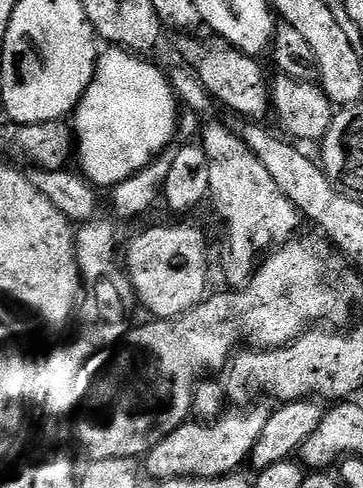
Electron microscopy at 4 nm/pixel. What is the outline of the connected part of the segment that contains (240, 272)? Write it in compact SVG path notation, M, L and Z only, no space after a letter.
M213 121L202 131L199 145L204 149L205 158L209 163L209 197L225 223L225 241L229 244L225 249L225 254L221 257L221 273L225 276L225 281L229 284L226 286L230 290L244 289L258 268L259 258L257 259L257 256L264 249L269 251L274 247L284 245L286 241L294 240L298 236L297 228L300 227L301 221L303 222L303 217L293 206L291 199L287 199L287 195L283 195L283 191L279 191L279 183L275 183L275 179L271 179L267 167L263 167L263 163L259 163L259 159L241 138L240 132L236 128L228 129L223 122Z

